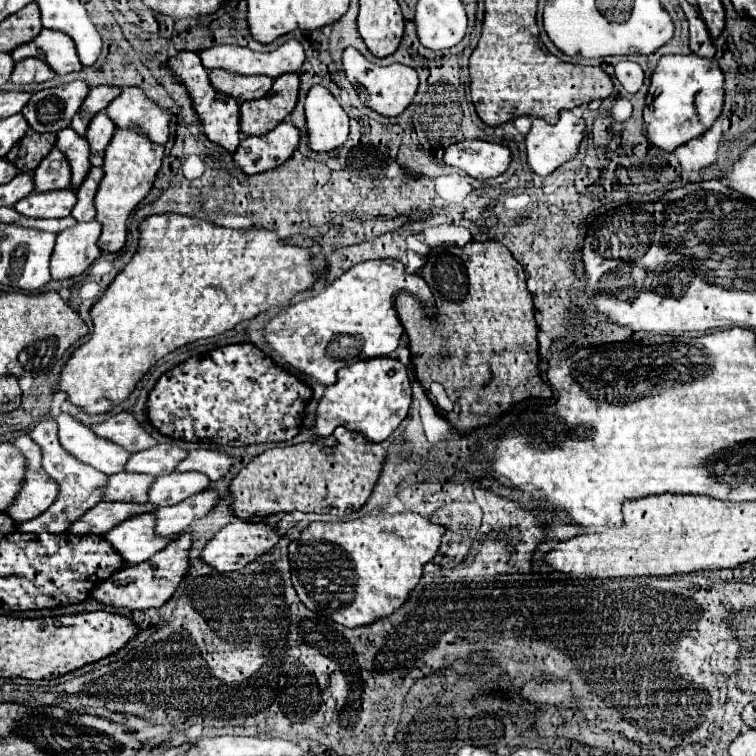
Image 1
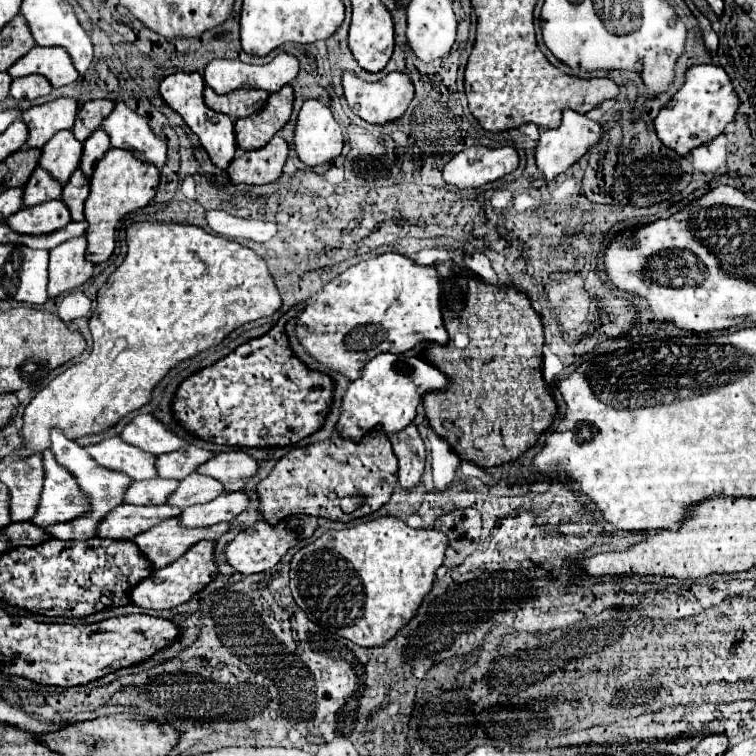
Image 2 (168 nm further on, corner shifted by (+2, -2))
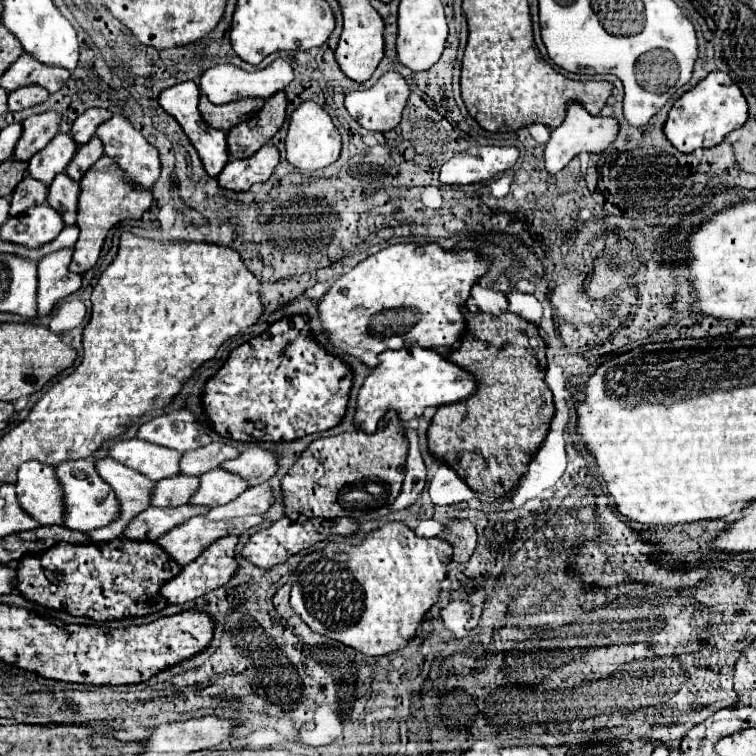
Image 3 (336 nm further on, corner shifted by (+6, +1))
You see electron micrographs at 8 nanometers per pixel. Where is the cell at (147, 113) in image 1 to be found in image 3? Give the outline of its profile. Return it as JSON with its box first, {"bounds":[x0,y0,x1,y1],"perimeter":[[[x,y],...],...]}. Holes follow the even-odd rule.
{"bounds":[95,115,161,191],"perimeter":[[[113,115],[109,121],[105,121],[103,125],[97,127],[95,135],[101,139],[105,155],[111,157],[119,165],[119,169],[125,173],[127,181],[133,181],[133,185],[143,191],[151,189],[155,185],[155,181],[159,179],[159,171],[161,171],[159,153],[151,143],[147,143],[147,139],[129,121],[125,121],[125,117]]]}

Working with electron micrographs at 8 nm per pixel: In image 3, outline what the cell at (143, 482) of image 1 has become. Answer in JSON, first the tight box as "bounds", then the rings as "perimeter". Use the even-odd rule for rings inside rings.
{"bounds":[151,475,199,507],"perimeter":[[[189,475],[161,479],[161,481],[157,481],[151,503],[157,507],[187,505],[191,495],[197,491],[197,485],[199,485],[199,477],[189,477]]]}

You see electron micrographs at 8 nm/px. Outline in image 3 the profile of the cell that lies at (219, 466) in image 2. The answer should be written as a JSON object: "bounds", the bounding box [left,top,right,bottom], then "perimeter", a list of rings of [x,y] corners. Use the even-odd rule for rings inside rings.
{"bounds":[221,445,279,487],"perimeter":[[[253,445],[251,449],[243,451],[241,457],[225,461],[225,465],[221,465],[221,467],[229,469],[231,473],[237,473],[237,475],[245,477],[245,481],[249,481],[249,485],[253,487],[253,485],[269,481],[277,473],[279,455]]]}

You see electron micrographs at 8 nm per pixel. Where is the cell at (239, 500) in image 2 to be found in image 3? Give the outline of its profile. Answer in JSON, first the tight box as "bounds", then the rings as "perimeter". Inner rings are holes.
{"bounds":[205,483,275,519],"perimeter":[[[261,483],[255,487],[249,487],[245,493],[241,493],[235,501],[223,507],[213,507],[205,517],[209,519],[229,519],[229,517],[247,517],[255,513],[267,513],[269,507],[275,503],[273,491],[269,483]]]}

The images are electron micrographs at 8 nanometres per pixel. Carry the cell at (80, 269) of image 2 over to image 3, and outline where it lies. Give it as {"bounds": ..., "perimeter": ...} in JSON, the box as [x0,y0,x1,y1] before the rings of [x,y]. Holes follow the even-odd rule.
{"bounds":[37,249,81,317],"perimeter":[[[61,249],[37,263],[37,317],[45,317],[53,307],[81,287],[81,275],[69,271],[73,251]]]}

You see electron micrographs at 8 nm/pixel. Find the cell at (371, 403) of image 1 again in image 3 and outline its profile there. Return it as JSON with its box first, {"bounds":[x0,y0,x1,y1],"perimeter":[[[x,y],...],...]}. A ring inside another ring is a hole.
{"bounds":[355,347,477,433],"perimeter":[[[405,347],[397,351],[385,351],[379,359],[381,363],[365,379],[357,397],[355,425],[367,433],[375,433],[379,419],[389,409],[395,409],[401,421],[411,421],[415,417],[421,417],[427,407],[441,407],[463,401],[477,389],[477,381],[469,371],[453,365],[433,349]]]}

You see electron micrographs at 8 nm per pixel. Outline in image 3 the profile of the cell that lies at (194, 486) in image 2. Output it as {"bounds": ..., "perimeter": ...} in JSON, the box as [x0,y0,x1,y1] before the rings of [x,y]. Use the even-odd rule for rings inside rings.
{"bounds":[191,469,249,507],"perimeter":[[[215,469],[201,475],[201,485],[191,497],[191,503],[207,507],[227,505],[229,501],[237,499],[245,489],[249,489],[249,485],[241,475],[229,473],[225,469]]]}

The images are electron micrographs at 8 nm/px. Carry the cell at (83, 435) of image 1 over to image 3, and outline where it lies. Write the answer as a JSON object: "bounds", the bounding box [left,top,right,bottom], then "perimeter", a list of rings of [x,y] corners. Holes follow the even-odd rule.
{"bounds":[109,439,183,481],"perimeter":[[[143,439],[119,441],[111,447],[109,455],[131,469],[137,469],[139,473],[143,473],[153,481],[175,477],[181,473],[179,459],[183,457],[183,453],[155,443],[147,443]]]}

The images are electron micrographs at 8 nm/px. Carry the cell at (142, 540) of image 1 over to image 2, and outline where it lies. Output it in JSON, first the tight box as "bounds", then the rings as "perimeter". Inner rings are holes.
{"bounds":[131,518,227,568],"perimeter":[[[169,518],[137,534],[131,542],[137,544],[139,552],[153,568],[163,568],[187,552],[197,540],[215,540],[227,530],[227,522],[205,528],[181,528],[181,524],[177,524],[177,518]]]}

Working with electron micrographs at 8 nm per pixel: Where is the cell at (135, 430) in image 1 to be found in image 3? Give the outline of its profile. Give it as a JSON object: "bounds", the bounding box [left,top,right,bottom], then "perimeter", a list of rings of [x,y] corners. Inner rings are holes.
{"bounds":[137,409,211,453],"perimeter":[[[181,409],[163,417],[155,417],[139,427],[137,437],[143,441],[177,449],[181,453],[199,449],[211,443],[209,433],[189,409]]]}

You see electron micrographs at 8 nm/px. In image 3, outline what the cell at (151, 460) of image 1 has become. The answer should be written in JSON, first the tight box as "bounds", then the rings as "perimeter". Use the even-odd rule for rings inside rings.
{"bounds":[181,441,239,475],"perimeter":[[[219,441],[209,443],[207,447],[195,449],[193,453],[185,453],[181,457],[181,473],[183,475],[203,475],[211,469],[217,469],[223,461],[235,459],[239,455],[239,449]]]}

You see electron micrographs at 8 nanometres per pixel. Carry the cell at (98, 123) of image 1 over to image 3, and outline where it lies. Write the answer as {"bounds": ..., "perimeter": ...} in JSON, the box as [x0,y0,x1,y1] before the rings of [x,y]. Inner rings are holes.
{"bounds":[67,137,103,181],"perimeter":[[[93,137],[87,145],[81,145],[75,153],[75,157],[71,159],[71,163],[67,165],[67,175],[73,181],[81,181],[81,177],[85,175],[85,171],[103,157],[103,147],[101,147],[101,139]]]}

